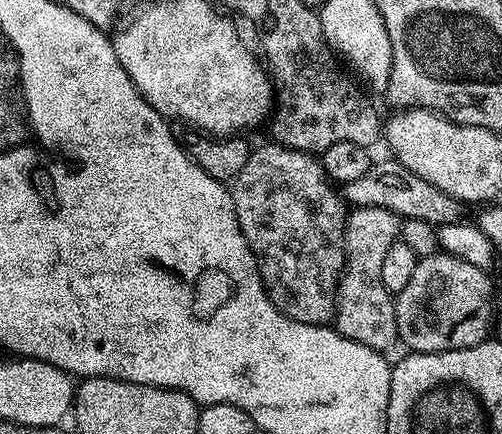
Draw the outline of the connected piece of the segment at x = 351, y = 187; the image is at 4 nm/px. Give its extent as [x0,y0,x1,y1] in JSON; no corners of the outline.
[343,157,463,225]

